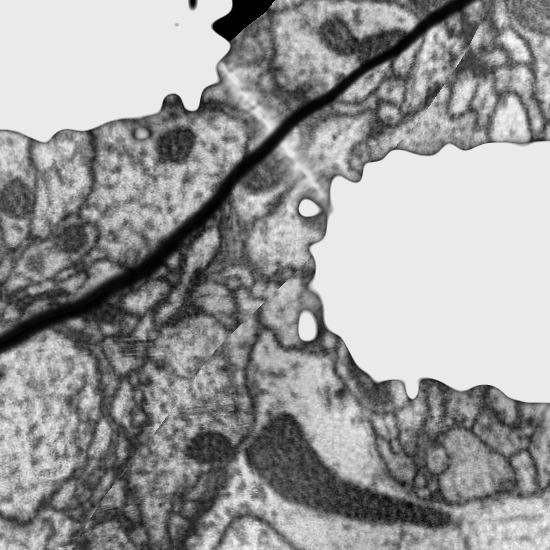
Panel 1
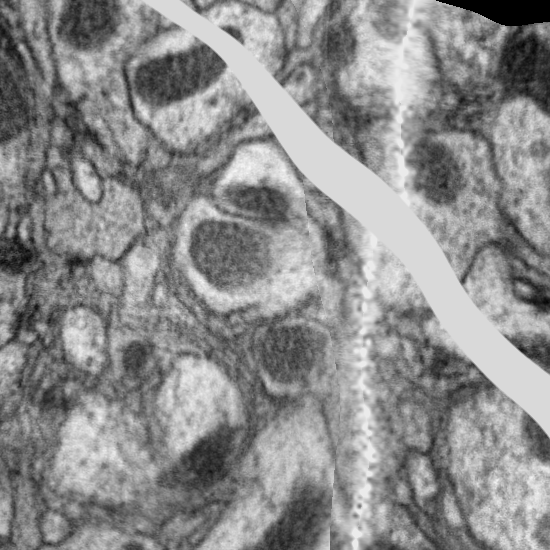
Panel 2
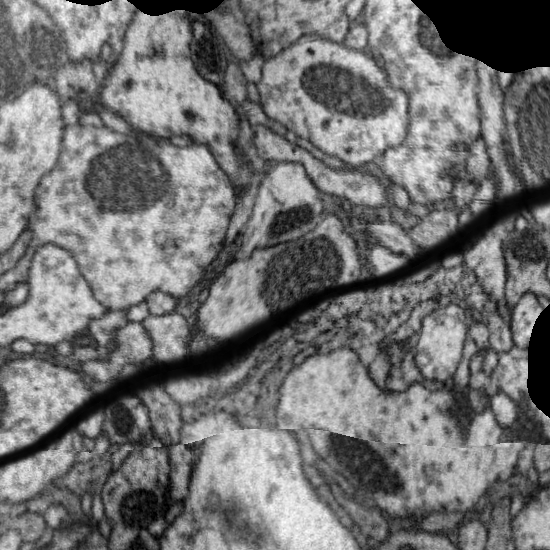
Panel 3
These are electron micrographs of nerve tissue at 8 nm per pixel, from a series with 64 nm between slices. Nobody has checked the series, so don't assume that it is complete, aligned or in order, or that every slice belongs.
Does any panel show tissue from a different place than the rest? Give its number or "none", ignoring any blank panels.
none

